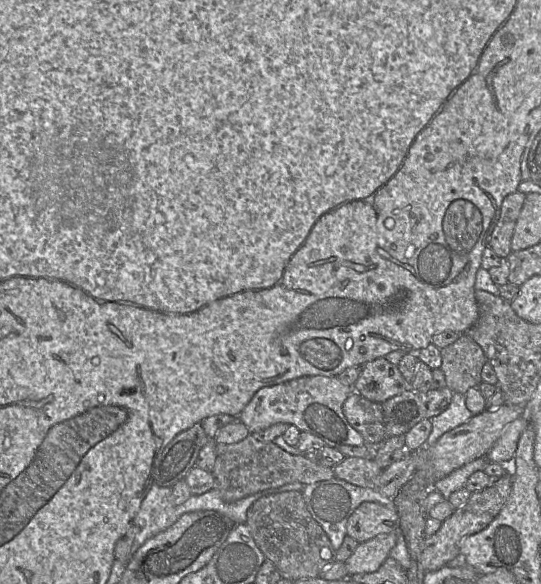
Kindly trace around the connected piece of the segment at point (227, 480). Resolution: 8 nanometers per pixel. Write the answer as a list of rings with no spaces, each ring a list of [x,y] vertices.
[[[251,434],[236,443],[217,444],[212,474],[213,489],[216,489],[226,502],[235,502],[260,491],[289,483],[300,482],[307,485],[335,477],[333,468],[314,463],[304,454],[292,455],[273,441],[258,441]]]

